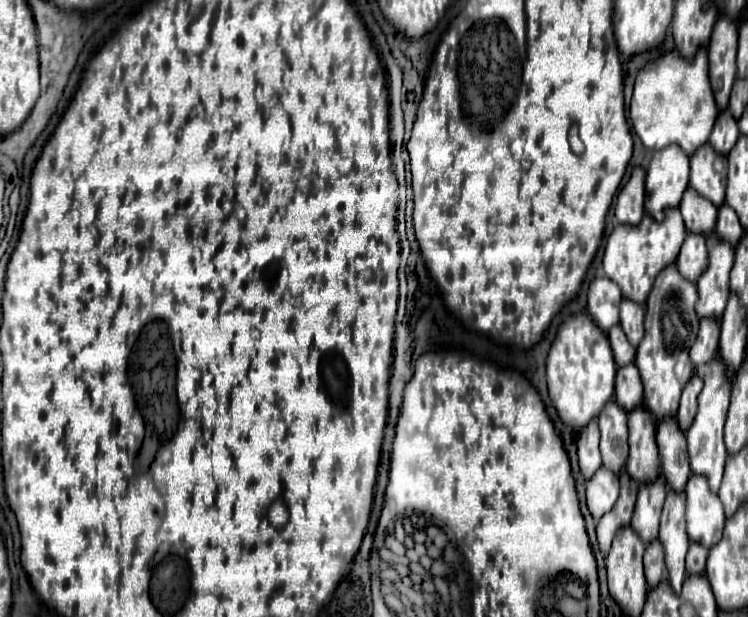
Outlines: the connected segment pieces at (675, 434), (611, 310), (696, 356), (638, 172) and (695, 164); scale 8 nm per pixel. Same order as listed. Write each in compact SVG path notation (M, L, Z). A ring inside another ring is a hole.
M669 415L657 423L657 447L661 455L663 475L667 475L667 483L671 483L673 491L683 491L691 469L687 459L685 431L681 429L677 417Z
M595 277L589 283L589 299L587 311L603 331L609 331L613 325L619 323L619 301L623 299L619 285L613 283L609 277Z
M703 317L701 319L701 329L699 329L699 339L695 341L695 347L691 347L691 361L695 365L707 363L717 355L719 349L719 321L715 317Z
M637 167L617 197L615 215L621 223L637 225L645 215L645 175L647 169Z
M709 143L699 147L691 155L691 175L689 185L709 199L713 205L721 205L725 201L727 187L727 157L717 153Z

